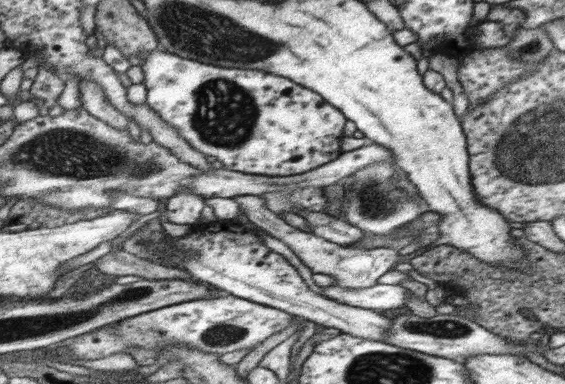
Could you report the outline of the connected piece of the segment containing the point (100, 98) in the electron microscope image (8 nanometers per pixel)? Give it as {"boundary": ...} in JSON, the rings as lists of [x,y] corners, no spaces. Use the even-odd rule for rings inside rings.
{"boundary":[[[96,80],[82,81],[79,85],[81,108],[99,120],[106,121],[115,129],[127,129],[129,119],[112,103],[109,103],[104,88]]]}

